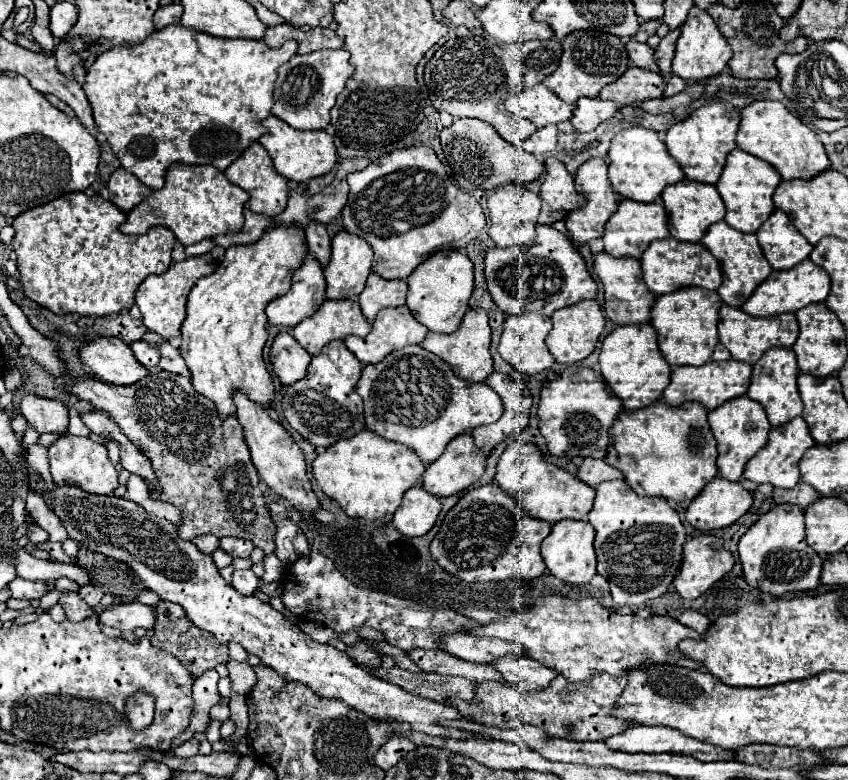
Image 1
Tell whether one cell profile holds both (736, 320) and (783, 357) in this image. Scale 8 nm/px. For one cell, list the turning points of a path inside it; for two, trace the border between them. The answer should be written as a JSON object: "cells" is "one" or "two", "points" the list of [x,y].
{"cells":"two","points":[[753,365],[764,355],[764,352],[767,352],[770,348],[784,347],[792,349]]}

